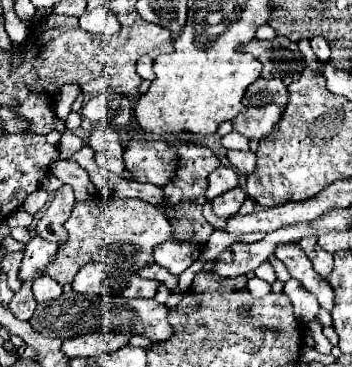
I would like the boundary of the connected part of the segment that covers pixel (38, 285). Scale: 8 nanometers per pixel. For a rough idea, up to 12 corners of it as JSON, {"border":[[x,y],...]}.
{"border":[[50,276],[34,280],[36,302],[54,300],[62,286]]}

